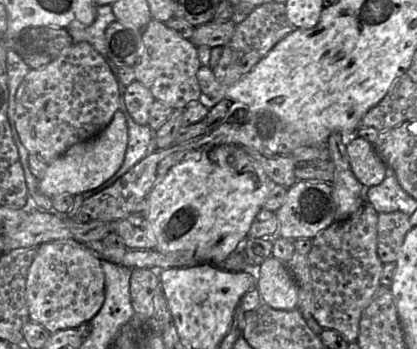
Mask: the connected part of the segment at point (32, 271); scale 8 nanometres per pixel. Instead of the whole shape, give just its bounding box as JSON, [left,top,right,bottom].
[25,239,105,333]

